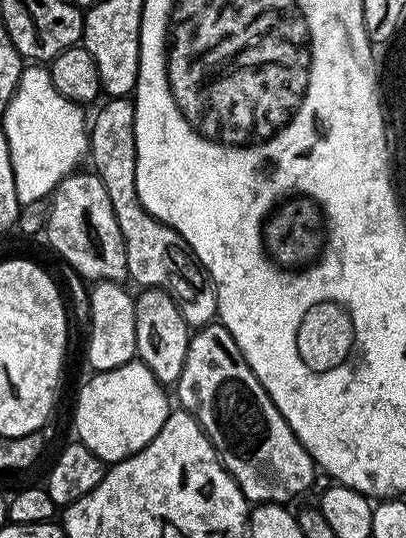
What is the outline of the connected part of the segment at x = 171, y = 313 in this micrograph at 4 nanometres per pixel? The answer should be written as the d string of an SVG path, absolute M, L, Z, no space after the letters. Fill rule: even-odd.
M141 288L138 293L133 302L135 342L137 343L136 359L145 363L147 370L155 374L155 378L162 386L176 385L179 374L183 374L183 362L187 362L187 346L191 335L189 323L183 318L171 294L158 288Z

